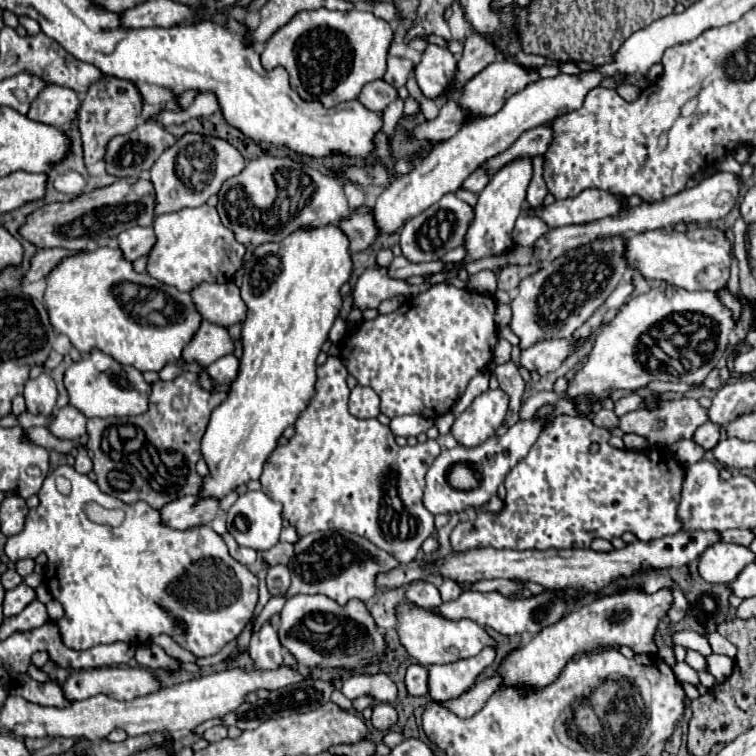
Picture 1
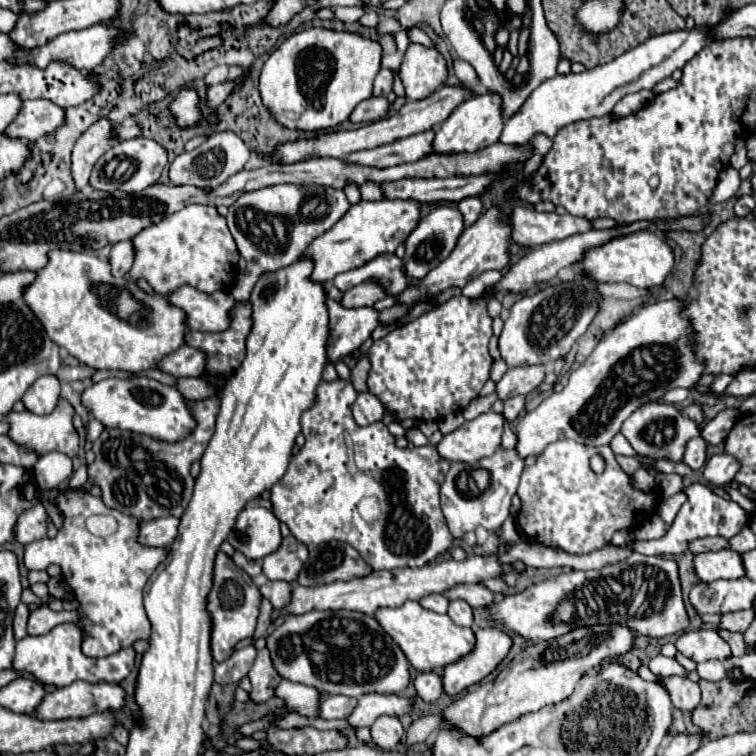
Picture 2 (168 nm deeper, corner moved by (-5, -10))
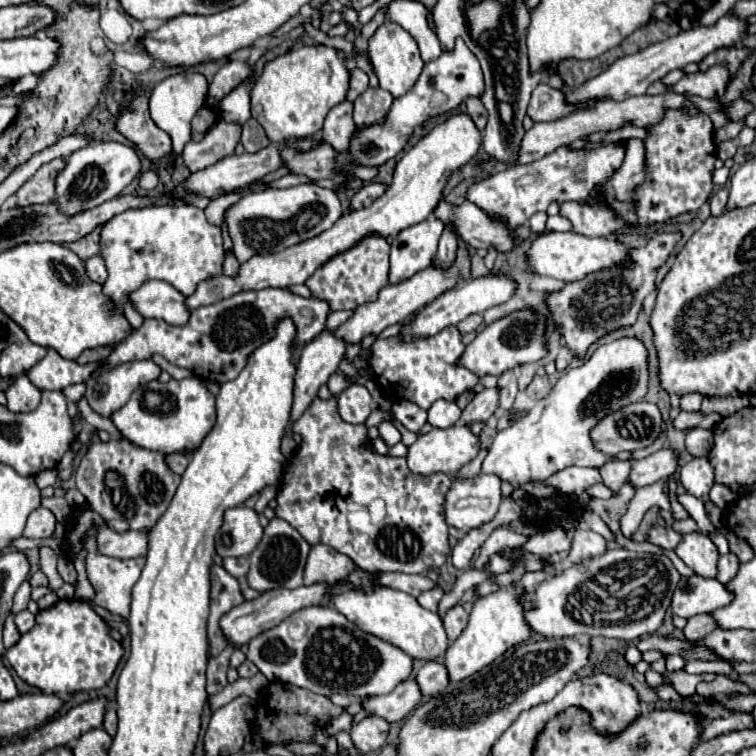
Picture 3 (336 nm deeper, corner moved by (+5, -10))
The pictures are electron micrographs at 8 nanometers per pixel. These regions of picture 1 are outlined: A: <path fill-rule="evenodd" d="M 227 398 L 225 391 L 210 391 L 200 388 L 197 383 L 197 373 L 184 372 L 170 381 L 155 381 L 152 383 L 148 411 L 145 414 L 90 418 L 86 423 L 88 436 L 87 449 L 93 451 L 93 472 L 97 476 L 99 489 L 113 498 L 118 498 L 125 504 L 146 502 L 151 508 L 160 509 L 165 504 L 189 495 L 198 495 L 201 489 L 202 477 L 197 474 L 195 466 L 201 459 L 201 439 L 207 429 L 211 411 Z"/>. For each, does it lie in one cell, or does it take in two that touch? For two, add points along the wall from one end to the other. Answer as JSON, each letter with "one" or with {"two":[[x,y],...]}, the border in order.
{"A":"one"}

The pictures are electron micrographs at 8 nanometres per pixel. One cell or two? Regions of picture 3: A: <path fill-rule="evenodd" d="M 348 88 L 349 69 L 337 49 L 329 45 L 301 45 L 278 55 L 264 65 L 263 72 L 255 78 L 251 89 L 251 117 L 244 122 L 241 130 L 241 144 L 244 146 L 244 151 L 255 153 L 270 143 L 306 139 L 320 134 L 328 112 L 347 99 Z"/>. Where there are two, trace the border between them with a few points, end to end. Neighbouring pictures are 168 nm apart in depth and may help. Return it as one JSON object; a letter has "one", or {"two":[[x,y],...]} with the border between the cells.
{"A":{"two":[[251,117],[259,124],[271,142]]}}

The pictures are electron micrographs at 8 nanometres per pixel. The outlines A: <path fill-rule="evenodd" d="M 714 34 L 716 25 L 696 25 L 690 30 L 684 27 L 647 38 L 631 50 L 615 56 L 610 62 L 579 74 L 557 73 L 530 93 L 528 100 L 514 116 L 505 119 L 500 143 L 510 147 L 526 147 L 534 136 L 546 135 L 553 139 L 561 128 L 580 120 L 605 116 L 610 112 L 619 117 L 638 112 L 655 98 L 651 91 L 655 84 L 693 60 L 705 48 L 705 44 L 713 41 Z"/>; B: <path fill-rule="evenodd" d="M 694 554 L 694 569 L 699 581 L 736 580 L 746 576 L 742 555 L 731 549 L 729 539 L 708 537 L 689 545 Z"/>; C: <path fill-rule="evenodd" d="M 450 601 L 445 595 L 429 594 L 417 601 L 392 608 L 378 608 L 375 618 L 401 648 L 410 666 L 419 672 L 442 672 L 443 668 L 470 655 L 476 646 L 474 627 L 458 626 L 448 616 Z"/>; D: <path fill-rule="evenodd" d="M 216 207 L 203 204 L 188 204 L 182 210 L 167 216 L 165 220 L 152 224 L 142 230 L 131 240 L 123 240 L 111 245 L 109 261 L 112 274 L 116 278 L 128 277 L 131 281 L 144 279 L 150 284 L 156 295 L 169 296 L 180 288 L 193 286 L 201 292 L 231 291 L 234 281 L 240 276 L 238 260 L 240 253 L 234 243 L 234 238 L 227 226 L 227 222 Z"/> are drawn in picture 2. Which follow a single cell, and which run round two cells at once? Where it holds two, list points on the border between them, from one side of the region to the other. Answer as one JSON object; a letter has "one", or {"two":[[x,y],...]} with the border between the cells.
{"A":{"two":[[650,90],[640,89],[624,95],[613,106],[613,111]]},"B":{"two":[[730,548],[708,550],[695,555]]},"C":{"two":[[416,601],[426,609],[446,613]]},"D":{"two":[[131,241],[134,257],[132,267],[126,274],[127,276]]}}

